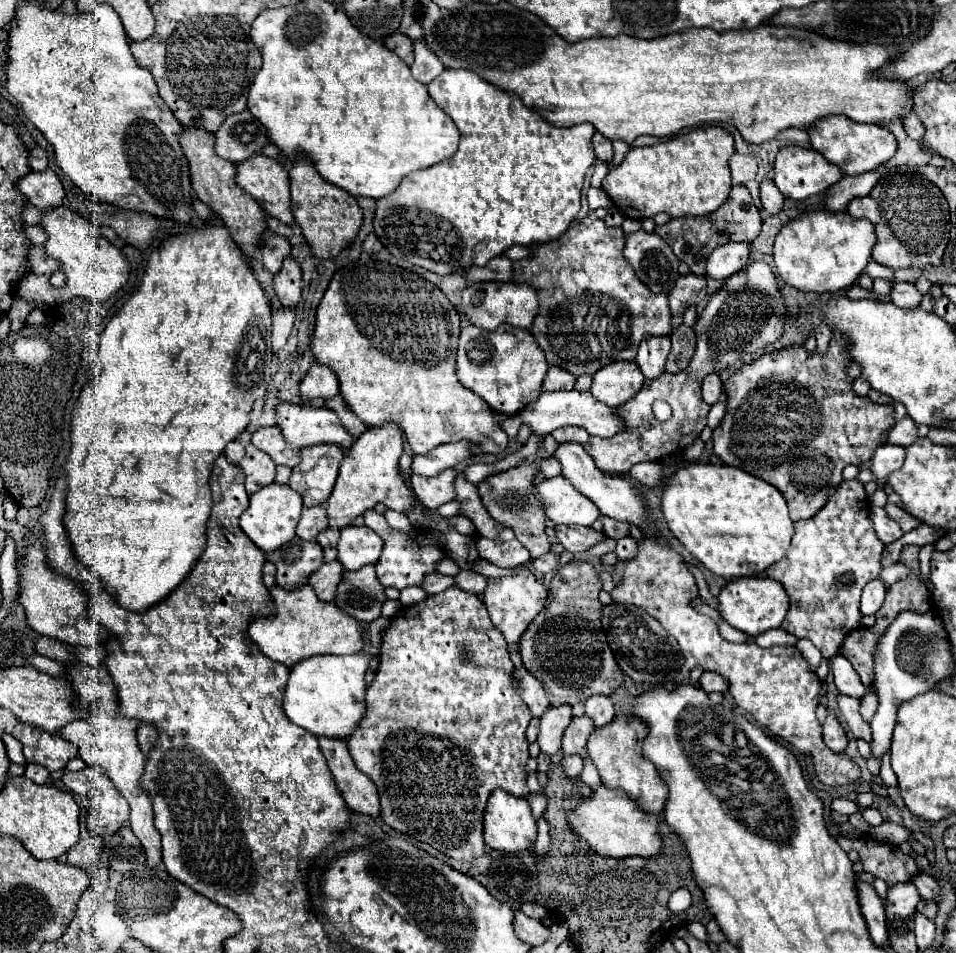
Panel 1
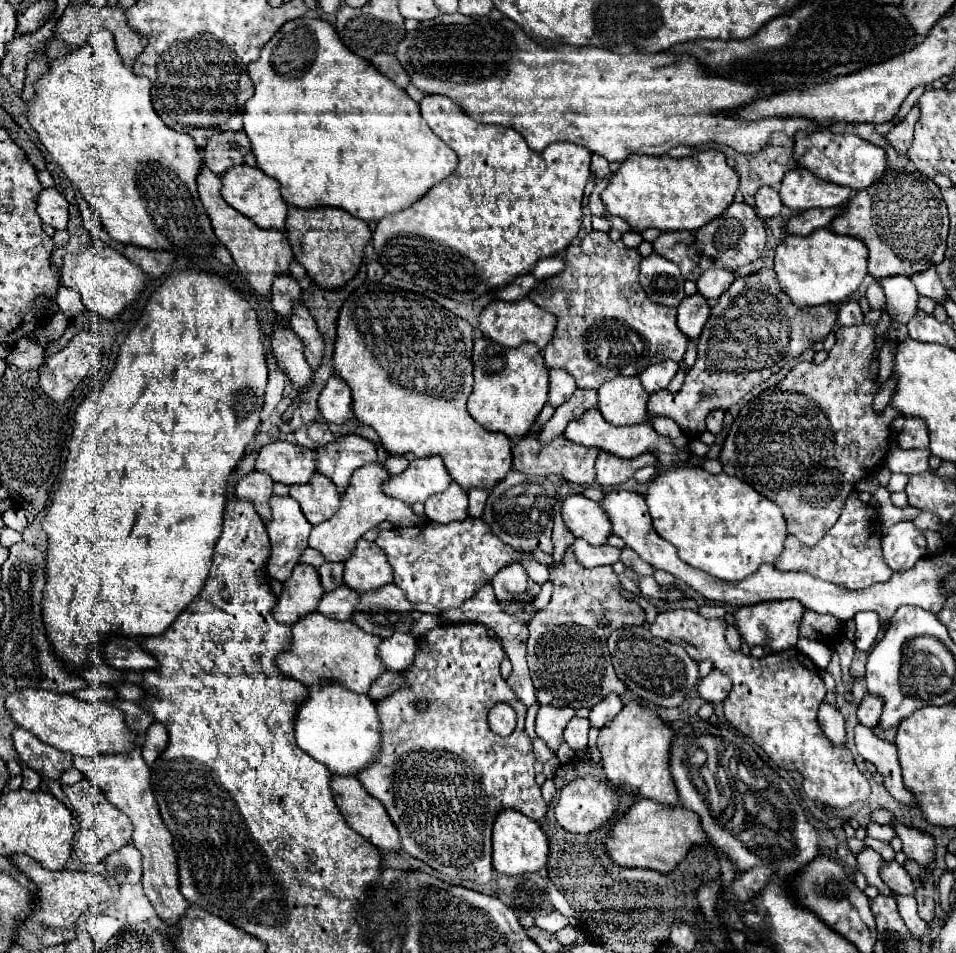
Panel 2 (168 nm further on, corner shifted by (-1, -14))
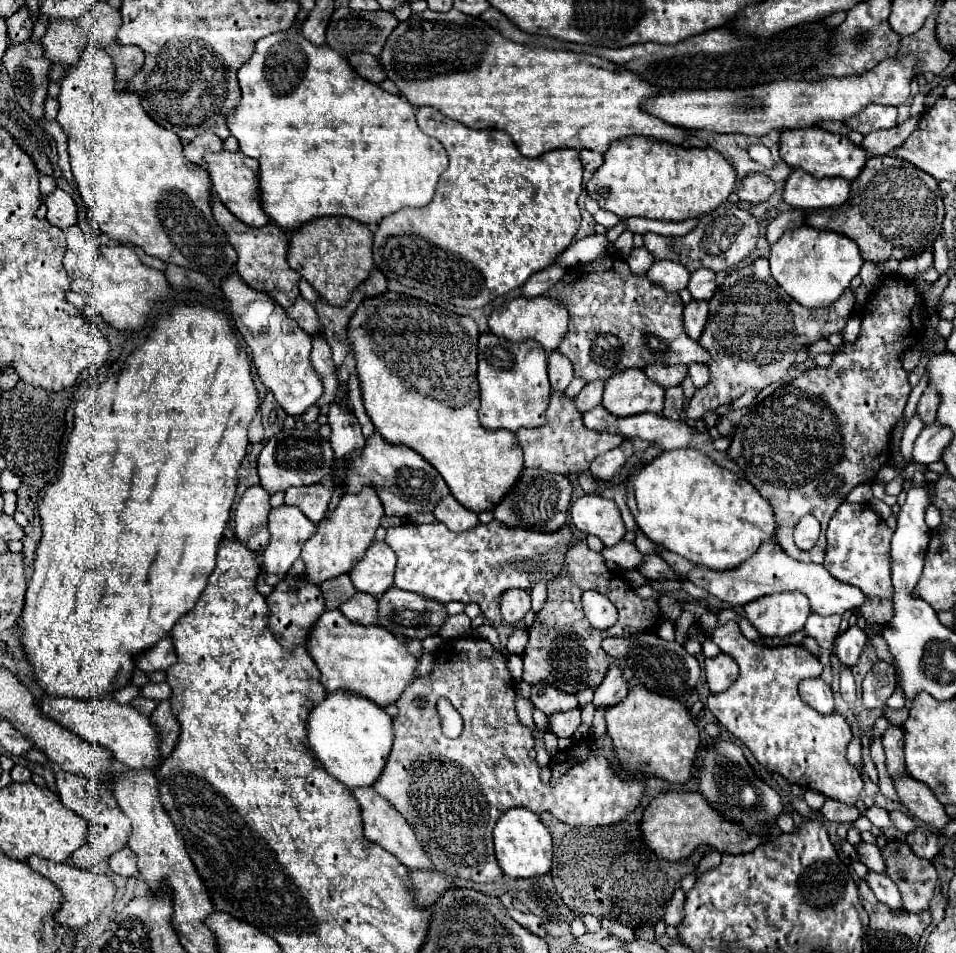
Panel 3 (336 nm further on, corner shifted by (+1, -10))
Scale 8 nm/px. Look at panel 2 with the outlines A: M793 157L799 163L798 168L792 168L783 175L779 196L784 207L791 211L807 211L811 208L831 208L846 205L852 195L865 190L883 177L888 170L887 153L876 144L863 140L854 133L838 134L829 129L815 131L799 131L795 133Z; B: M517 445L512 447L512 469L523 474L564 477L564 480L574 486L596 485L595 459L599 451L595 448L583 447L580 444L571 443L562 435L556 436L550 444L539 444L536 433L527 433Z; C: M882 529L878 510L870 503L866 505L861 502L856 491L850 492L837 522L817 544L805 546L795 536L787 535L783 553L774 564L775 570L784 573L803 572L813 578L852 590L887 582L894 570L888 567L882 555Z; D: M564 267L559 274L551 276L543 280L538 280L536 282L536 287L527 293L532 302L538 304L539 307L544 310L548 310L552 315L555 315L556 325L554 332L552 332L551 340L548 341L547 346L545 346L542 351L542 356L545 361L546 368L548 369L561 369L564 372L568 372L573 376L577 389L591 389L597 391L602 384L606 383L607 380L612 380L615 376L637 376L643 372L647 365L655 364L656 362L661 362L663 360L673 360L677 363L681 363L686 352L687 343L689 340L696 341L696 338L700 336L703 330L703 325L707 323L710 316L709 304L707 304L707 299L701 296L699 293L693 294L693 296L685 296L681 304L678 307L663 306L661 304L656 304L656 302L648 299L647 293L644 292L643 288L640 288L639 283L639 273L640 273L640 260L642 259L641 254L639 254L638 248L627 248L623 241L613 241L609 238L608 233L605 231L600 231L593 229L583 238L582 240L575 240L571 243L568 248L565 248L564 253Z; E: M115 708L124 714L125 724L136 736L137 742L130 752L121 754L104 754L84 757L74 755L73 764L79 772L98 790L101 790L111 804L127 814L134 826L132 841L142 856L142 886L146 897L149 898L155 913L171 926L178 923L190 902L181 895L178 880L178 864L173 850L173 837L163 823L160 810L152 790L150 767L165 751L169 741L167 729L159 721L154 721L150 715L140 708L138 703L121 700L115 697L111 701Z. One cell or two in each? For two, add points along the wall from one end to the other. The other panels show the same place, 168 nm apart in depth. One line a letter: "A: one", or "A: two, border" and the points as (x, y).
A: two, border (800, 165), (807, 167), (823, 179), (845, 185), (853, 193)
B: one
C: one
D: two, border (677, 307), (676, 325), (690, 339)
E: two, border (154, 721), (146, 729), (144, 738), (141, 741), (141, 755), (149, 767)

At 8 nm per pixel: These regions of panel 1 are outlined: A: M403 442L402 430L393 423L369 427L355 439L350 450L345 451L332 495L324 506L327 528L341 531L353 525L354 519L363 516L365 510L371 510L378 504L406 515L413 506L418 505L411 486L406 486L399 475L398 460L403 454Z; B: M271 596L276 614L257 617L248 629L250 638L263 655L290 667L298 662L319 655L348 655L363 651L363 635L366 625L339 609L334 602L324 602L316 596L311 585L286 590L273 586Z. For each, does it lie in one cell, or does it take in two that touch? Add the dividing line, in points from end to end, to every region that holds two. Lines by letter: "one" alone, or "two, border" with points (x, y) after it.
A: one
B: one

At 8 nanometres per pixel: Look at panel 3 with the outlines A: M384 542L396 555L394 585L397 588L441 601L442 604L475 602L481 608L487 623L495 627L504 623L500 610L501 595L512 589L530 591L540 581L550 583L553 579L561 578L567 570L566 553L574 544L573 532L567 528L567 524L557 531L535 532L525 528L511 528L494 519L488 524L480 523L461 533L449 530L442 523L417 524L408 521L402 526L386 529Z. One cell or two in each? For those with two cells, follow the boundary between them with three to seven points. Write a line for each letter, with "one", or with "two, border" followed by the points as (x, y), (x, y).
A: one

